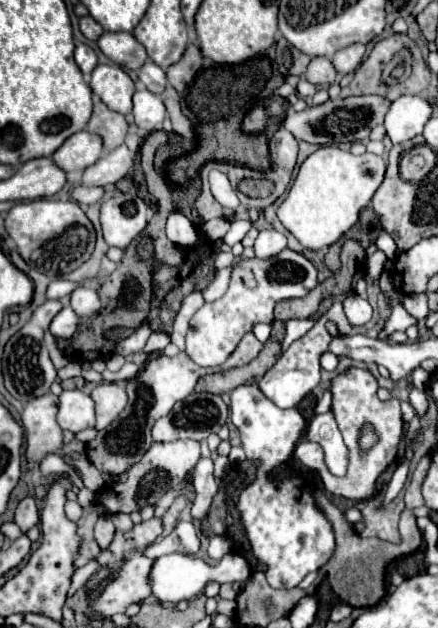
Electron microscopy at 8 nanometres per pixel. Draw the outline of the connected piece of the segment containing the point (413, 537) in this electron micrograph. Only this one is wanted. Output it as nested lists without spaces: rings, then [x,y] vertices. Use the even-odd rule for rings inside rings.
[[[315,489],[313,495],[315,495],[315,505],[323,511],[323,515],[327,515],[327,521],[331,523],[331,527],[335,531],[335,555],[319,571],[317,581],[321,581],[321,577],[325,575],[329,579],[333,591],[339,593],[341,601],[349,603],[351,607],[373,607],[373,605],[377,605],[383,599],[383,595],[385,595],[385,567],[393,559],[397,559],[397,557],[401,557],[405,553],[415,551],[419,547],[419,543],[421,543],[421,531],[415,525],[415,517],[411,513],[411,507],[407,507],[401,513],[401,519],[399,519],[401,543],[399,545],[393,545],[393,543],[387,543],[387,541],[375,539],[375,537],[363,539],[353,529],[353,525],[349,525],[343,519],[343,513],[325,497],[325,493],[321,489]]]

